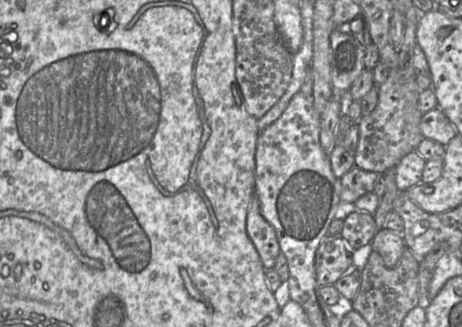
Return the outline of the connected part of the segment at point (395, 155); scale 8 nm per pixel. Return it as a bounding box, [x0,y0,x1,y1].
[354,66,437,173]

